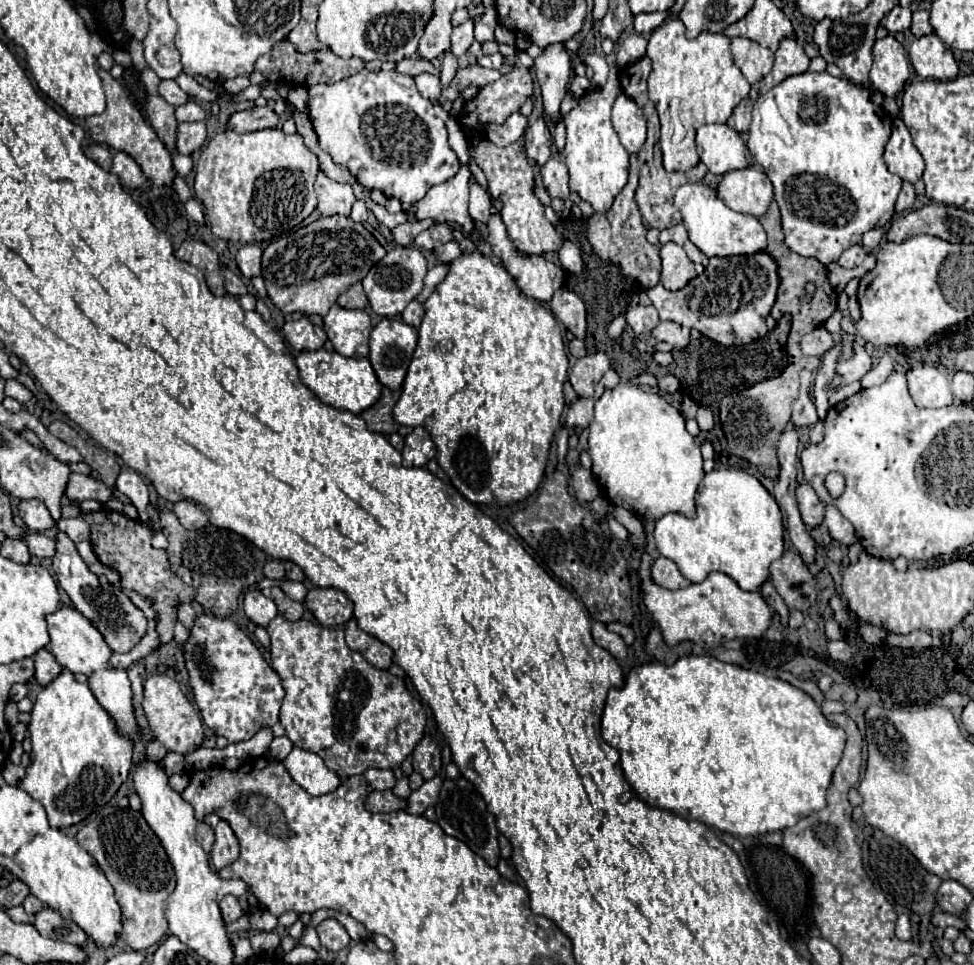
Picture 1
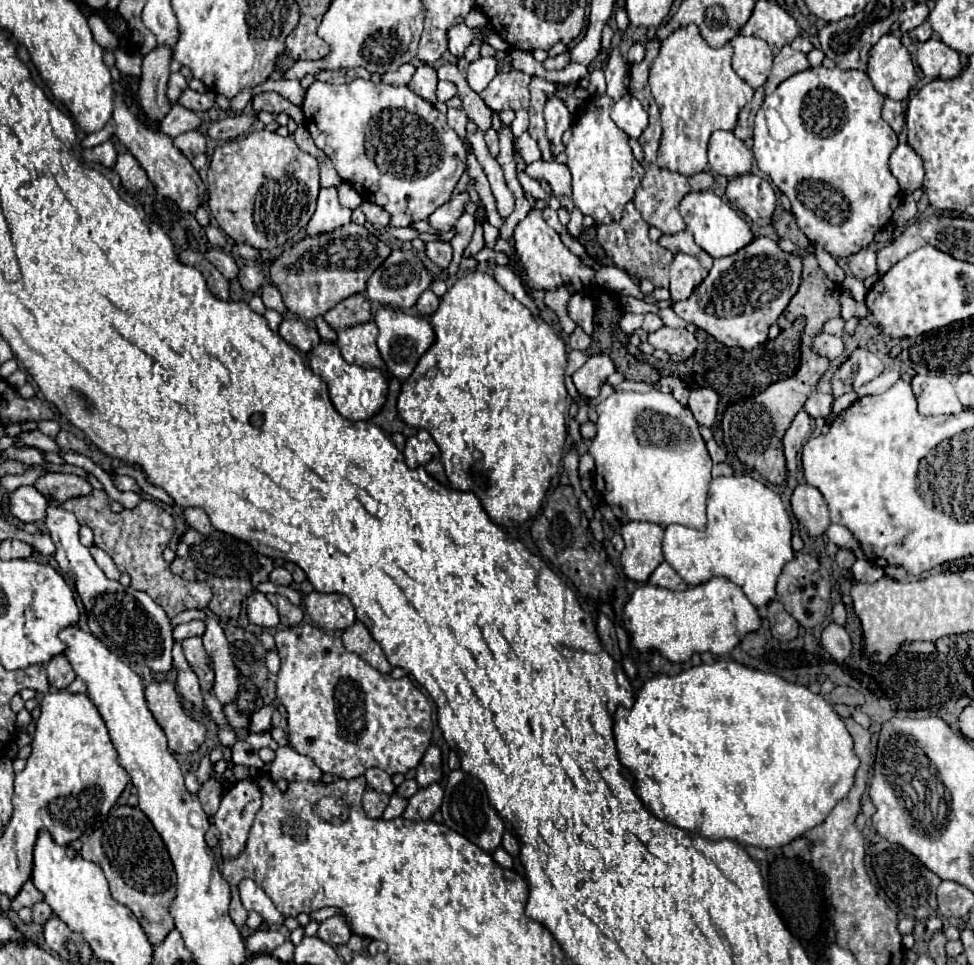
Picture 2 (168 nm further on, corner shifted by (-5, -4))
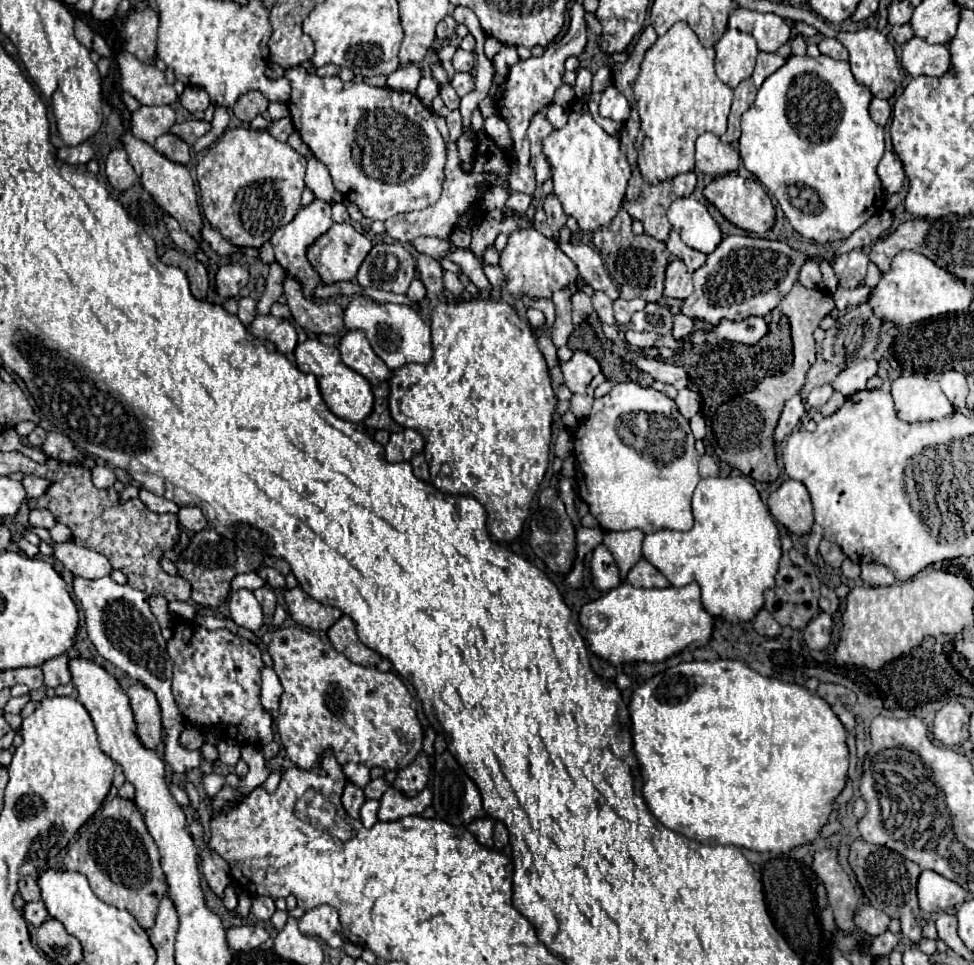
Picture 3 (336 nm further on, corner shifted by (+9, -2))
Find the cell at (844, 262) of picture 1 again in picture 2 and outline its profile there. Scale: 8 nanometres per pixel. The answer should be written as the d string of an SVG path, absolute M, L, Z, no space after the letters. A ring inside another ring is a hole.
M860 249L850 261L850 271L860 281L874 275L876 273L876 253L872 249Z

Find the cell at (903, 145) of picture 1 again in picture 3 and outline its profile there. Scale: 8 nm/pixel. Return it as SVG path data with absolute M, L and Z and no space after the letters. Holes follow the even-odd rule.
M886 151L884 157L878 163L878 177L882 181L882 187L888 195L894 195L902 189L904 185L904 169L902 169L902 161L896 157L894 151Z

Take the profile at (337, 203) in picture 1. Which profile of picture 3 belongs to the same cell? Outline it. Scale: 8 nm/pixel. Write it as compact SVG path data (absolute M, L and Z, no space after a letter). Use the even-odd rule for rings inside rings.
M314 199L310 205L302 207L298 211L298 215L286 225L286 227L280 227L280 231L276 231L270 239L272 243L272 249L276 253L276 261L286 269L286 273L294 279L298 279L302 283L302 291L306 297L310 297L310 289L320 283L320 277L316 275L316 271L312 269L312 265L308 263L306 259L306 247L312 245L322 233L326 233L330 227L332 227L332 213L330 213L330 203L326 201L320 201L320 199Z

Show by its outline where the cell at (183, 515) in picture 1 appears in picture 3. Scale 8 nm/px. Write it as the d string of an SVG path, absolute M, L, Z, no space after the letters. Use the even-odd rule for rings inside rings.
M180 507L178 521L180 521L180 525L184 525L190 531L202 531L208 527L204 513L198 507Z

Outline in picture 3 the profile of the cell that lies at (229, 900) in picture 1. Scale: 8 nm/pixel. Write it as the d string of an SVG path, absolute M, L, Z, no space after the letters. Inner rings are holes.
M204 849L204 851L200 853L200 857L202 857L200 871L202 871L202 875L204 875L206 883L208 883L208 889L210 889L218 899L222 899L222 897L224 897L224 889L226 889L228 883L232 881L232 879L230 879L230 867L228 867L228 863L226 863L222 857L218 857L216 853L210 853L208 849Z

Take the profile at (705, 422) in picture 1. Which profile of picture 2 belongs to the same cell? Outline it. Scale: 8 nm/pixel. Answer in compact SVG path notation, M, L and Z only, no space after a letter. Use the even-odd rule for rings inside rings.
M708 387L691 389L688 409L694 413L694 419L698 421L698 425L712 427L712 423L716 419L716 409L718 409L716 391L712 391Z

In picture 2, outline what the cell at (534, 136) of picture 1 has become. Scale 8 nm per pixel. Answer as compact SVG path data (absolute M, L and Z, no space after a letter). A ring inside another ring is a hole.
M522 133L522 135L516 139L514 151L520 153L526 163L534 163L534 161L540 159L540 149L538 149L536 141L534 141L528 133Z

